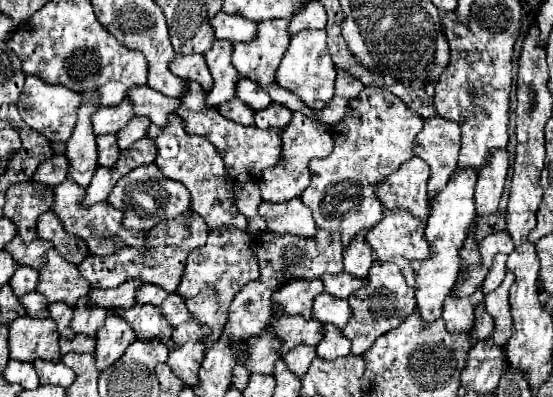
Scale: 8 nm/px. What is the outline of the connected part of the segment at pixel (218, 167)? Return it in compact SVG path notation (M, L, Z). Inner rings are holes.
M170 116L170 122L166 128L158 128L152 124L148 128L146 136L150 140L154 140L154 144L158 148L156 164L162 170L162 174L172 180L182 182L190 190L192 210L198 212L212 230L230 224L232 218L238 216L238 208L234 202L236 182L232 178L228 178L224 160L218 154L218 150L212 148L212 142L208 142L204 136L188 134L184 130L184 120L176 118L176 116Z

